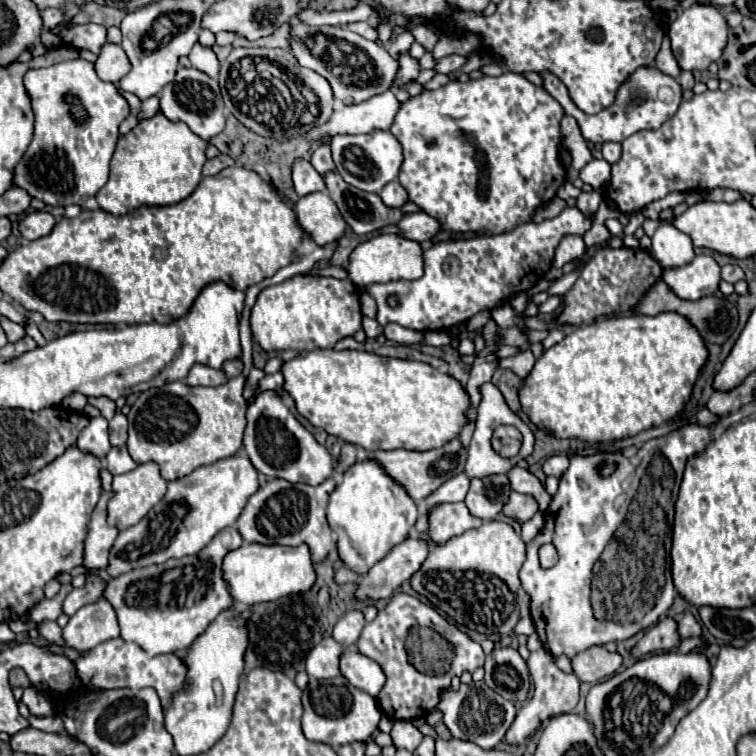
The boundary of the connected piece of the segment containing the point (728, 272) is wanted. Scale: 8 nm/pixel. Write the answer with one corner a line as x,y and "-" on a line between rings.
723,265
721,267
721,277
725,281
729,281
729,283
735,283
739,279
745,279
745,273
743,273
743,269
739,265

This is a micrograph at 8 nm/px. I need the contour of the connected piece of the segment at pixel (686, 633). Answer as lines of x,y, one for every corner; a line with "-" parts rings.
685,613
683,619
679,621
679,635
681,635
681,639
685,639
685,637
699,637
701,635
701,625
691,613

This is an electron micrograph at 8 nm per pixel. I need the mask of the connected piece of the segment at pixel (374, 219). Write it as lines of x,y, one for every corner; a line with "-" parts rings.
331,171
325,175
325,185
327,185
329,197
339,207
339,213
343,215
345,223
357,235
377,231
387,223
393,225
403,217
399,209
385,207
385,203
381,203
381,197
377,193
367,193
345,183
337,171

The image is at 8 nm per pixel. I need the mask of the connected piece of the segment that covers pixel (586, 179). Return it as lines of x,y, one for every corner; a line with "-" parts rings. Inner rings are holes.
593,159
591,163
587,163
581,171
579,177
583,179
583,183
591,185
595,191
603,191
609,185
611,179
611,165
603,159

